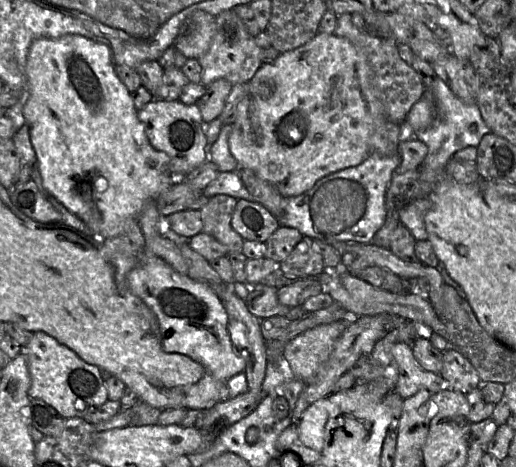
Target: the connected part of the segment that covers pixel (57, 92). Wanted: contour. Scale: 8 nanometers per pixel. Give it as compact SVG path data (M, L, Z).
M81 35L38 38L32 42L29 48L25 76L29 97L23 107L23 117L29 128L30 141L35 151L36 164L46 196L42 192L41 194L50 203L51 201L47 198L47 195L51 196L66 210L79 218L91 230L91 237L94 236L94 238L90 238L92 241L95 241L95 239L105 240L122 234L128 223L137 220L142 208L148 201L157 201L158 197L174 184L174 178L168 170L170 157L165 152L155 150L149 143L144 126L137 117L138 111L134 107L131 93L115 72L111 49L106 44Z

